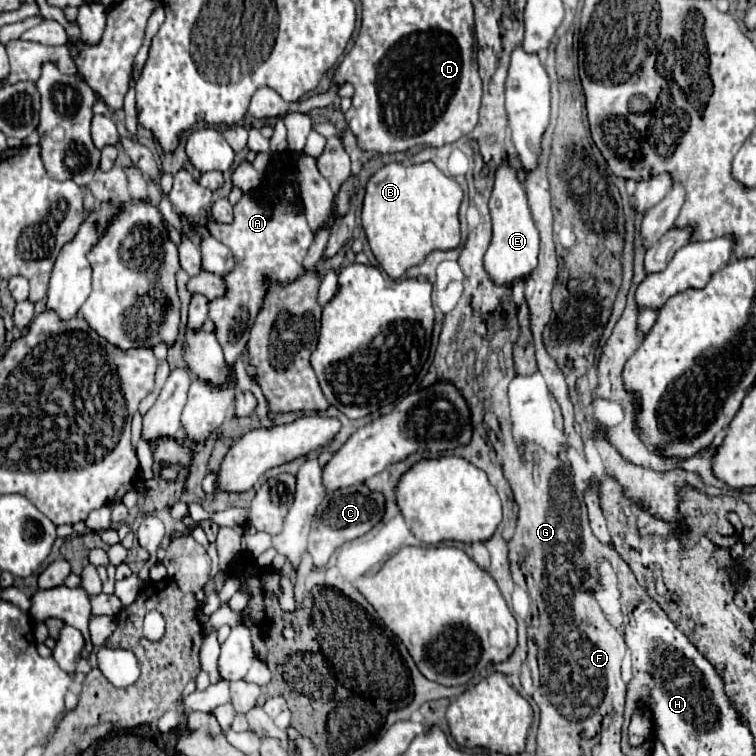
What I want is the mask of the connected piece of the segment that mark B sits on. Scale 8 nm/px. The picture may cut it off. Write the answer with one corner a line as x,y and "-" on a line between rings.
390,162
370,176
362,206
362,228
372,254
390,278
400,278
432,250
450,250
460,244
460,202
460,184
444,176
432,162
412,166

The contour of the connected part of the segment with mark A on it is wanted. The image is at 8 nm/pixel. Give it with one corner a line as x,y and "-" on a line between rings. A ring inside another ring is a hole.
272,158
270,160
270,168
268,168
268,176
266,176
266,182
252,192
244,192
242,198
234,204
234,220
230,224
220,224
212,218
206,220
206,230
216,238
220,240
222,244
226,244
234,258
236,258
236,266
232,272
224,274
222,280
226,284
226,292
222,298
214,298
210,300
210,312
208,312
208,318
216,324
216,338
224,350
224,358
228,362
228,366
232,366
234,370
234,364
236,360
244,354
246,350
246,344
248,344
248,334
250,334
250,328
254,326
254,320
256,316
260,314
262,306
264,306
264,298
270,290
270,286
274,284
288,284
288,282
294,282
300,272
302,272
302,260
304,260
304,254
308,252
312,240
314,240
314,234
306,222
306,214
300,210
298,206
298,196
296,198
288,198
286,196
286,190
284,190
284,172
292,170
292,160
288,158

